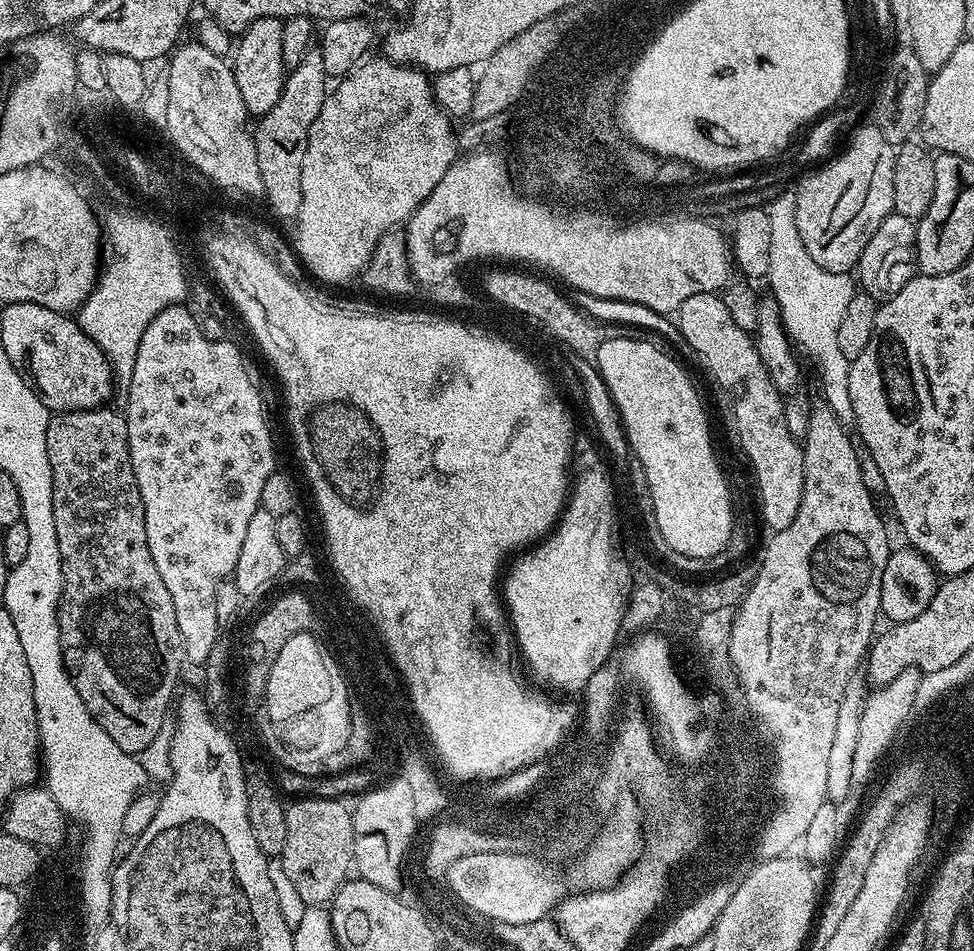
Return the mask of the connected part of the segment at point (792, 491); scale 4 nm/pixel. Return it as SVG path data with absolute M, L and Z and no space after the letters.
M715 292L693 294L682 302L679 312L675 313L678 336L696 351L704 368L712 372L716 384L728 395L732 403L732 420L736 423L736 432L740 435L740 444L752 463L752 472L756 475L754 488L758 493L758 516L768 530L781 532L794 522L798 506L802 502L804 489L804 450L801 441L795 440L787 432L784 417L784 400L780 391L770 382L762 358L758 358L756 341L726 310L723 295Z

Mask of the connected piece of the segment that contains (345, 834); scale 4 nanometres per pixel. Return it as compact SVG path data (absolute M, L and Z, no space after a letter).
M296 798L286 808L286 846L278 859L306 906L328 906L354 868L352 813L336 798Z

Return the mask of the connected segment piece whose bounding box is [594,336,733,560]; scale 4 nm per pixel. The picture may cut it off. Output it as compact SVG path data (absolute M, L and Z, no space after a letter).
M612 336L609 340L604 340L600 345L595 345L594 365L604 380L606 386L609 388L609 393L612 395L613 402L620 412L621 422L624 428L625 438L628 441L628 447L631 455L638 463L638 468L645 474L645 482L648 484L649 498L652 500L654 518L657 520L658 530L661 531L662 537L666 540L666 546L673 553L676 552L680 558L690 559L705 559L708 556L717 555L728 547L728 540L731 538L733 528L733 512L732 501L728 493L728 482L726 479L726 472L720 469L720 464L716 461L716 452L712 449L712 436L708 433L708 416L704 413L704 404L700 401L700 396L696 393L696 388L692 385L692 380L686 373L680 369L680 364L676 360L671 360L666 353L660 348L655 348L651 344L653 341L635 340L632 336Z

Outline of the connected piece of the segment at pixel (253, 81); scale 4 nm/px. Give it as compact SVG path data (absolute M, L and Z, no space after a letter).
M258 18L239 37L236 62L231 67L249 117L259 118L267 114L283 92L286 77L286 65L282 58L283 29L284 21L278 18Z

